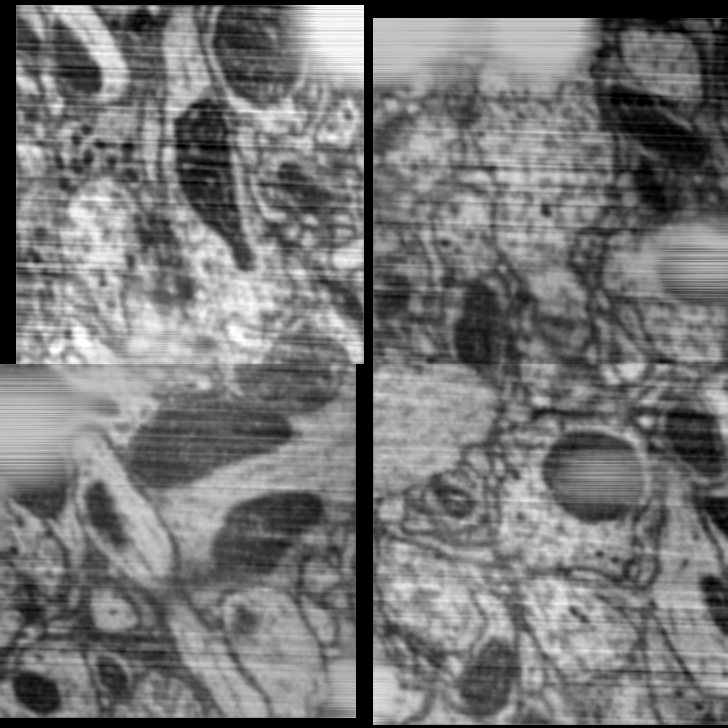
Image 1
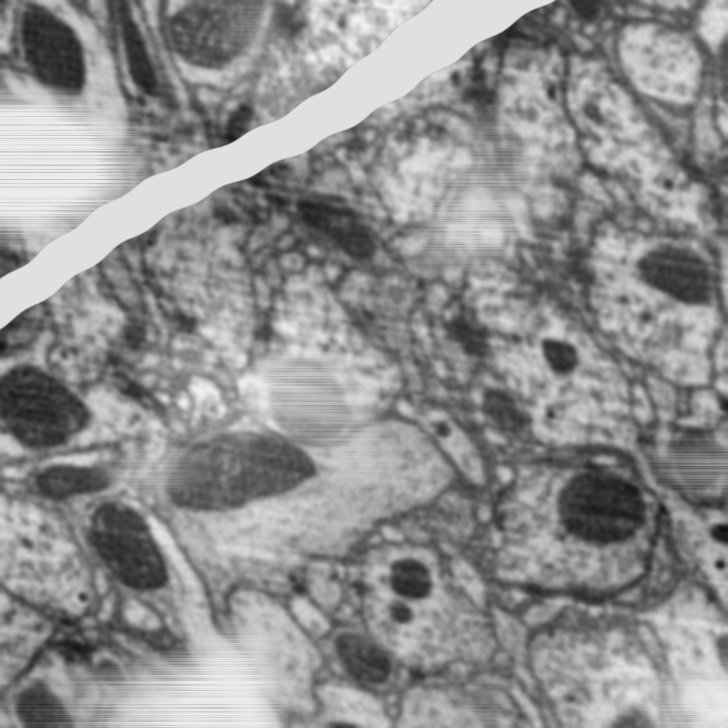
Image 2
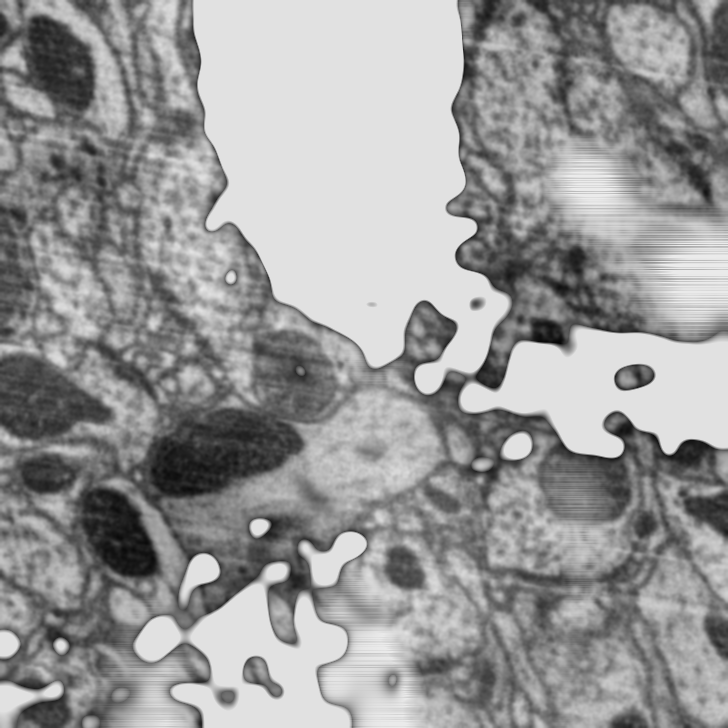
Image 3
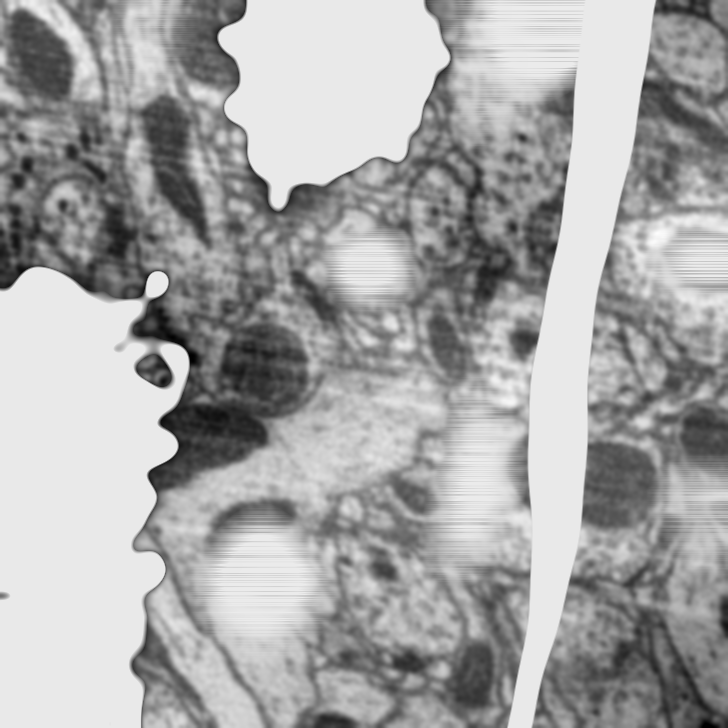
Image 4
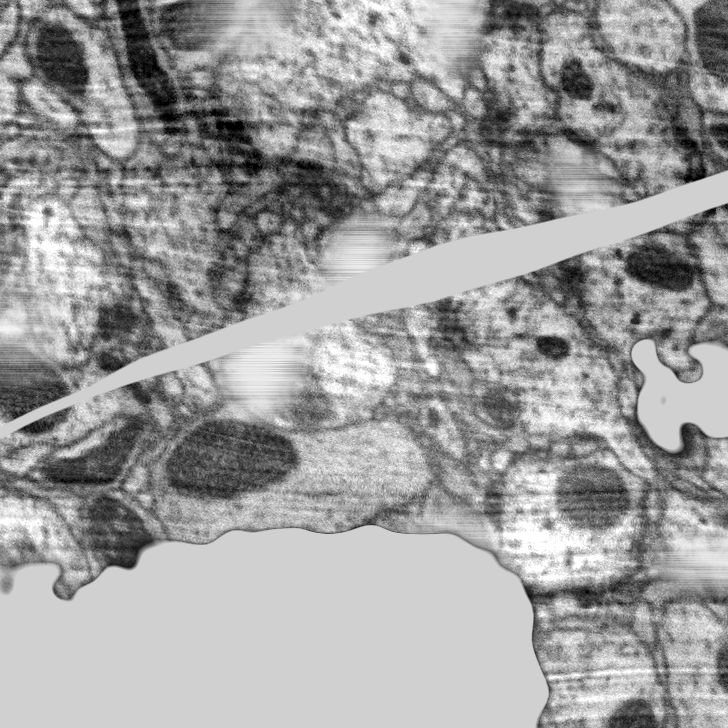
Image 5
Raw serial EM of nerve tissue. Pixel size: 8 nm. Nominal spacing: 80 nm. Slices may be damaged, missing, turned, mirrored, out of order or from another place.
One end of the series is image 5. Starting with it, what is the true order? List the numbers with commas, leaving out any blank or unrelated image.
5, 2, 3, 4, 1

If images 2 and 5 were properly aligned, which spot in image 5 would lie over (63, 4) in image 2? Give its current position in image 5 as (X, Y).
(69, 7)

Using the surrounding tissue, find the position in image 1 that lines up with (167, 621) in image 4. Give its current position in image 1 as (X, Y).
(178, 615)

